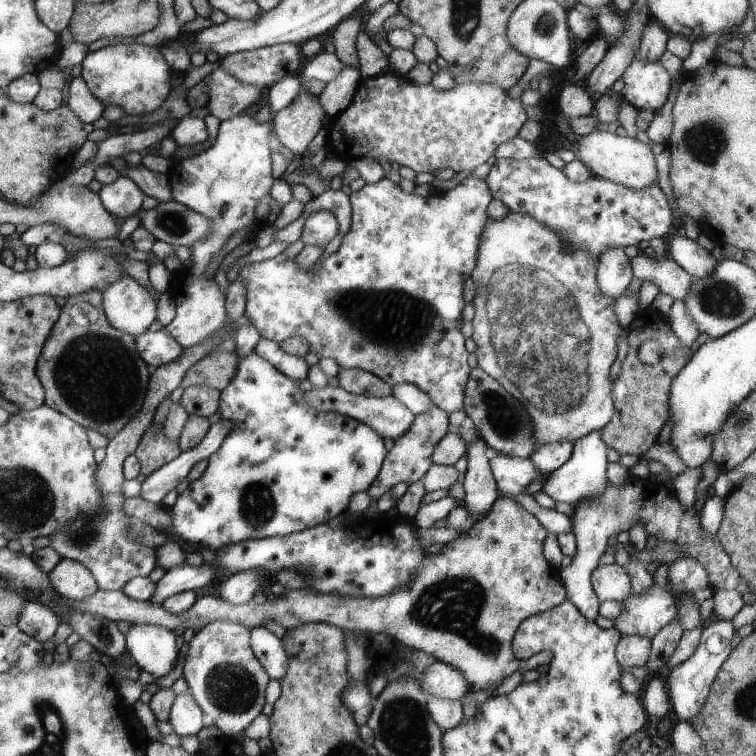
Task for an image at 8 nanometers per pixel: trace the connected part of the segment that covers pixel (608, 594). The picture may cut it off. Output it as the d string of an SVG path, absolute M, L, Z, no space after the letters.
M608 559L602 560L593 568L590 582L599 602L607 600L620 602L630 594L630 576L623 567Z

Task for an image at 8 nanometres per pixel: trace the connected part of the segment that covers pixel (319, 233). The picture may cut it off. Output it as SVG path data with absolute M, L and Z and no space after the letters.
M315 211L301 221L301 240L304 245L324 246L337 234L338 220L327 211Z

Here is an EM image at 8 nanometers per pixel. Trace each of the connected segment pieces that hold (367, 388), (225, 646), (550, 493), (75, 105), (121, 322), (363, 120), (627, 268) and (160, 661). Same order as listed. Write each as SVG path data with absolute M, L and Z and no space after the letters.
M339 369L337 382L342 390L353 395L365 397L389 397L392 388L381 379L361 369Z
M215 619L204 624L189 642L182 678L187 684L189 694L201 708L208 723L221 731L224 737L239 735L260 713L264 706L264 691L270 683L269 676L255 659L250 647L250 630L236 622Z
M599 431L579 438L572 444L572 454L569 459L544 480L540 492L554 502L572 506L578 505L580 501L599 497L602 491L607 488L607 480L605 480L605 466L607 466L607 458L605 458L607 452L605 450L607 448Z
M80 76L71 79L67 92L69 96L66 104L78 115L81 122L92 123L101 116L104 109L102 102L90 93L89 87Z
M129 275L116 280L101 294L106 318L124 333L137 336L155 320L155 300Z
M387 72L374 77L367 77L360 81L351 99L351 104L349 104L343 112L340 112L333 118L333 123L328 128L327 145L332 150L335 158L341 158L343 162L366 156L367 158L372 158L376 162L381 159L385 159L389 163L396 162L399 166L407 166L407 168L413 169L416 173L429 172L431 174L433 169L434 172L437 172L440 168L449 168L449 170L453 170L454 172L469 172L478 164L486 162L492 155L495 156L498 147L502 145L503 142L510 141L515 134L518 134L523 124L525 124L525 120L527 120L527 116L525 116L525 110L523 110L521 102L519 102L519 100L507 98L507 96L501 92L501 88L495 87L494 85L486 83L456 84L449 90L439 90L429 83L426 85L419 85L407 80L406 77Z
M620 247L607 249L597 260L599 291L615 300L625 292L632 280L630 260Z
M155 625L131 626L125 634L124 648L128 657L139 668L148 673L154 680L167 676L175 667L179 651L175 644L177 633L168 628Z

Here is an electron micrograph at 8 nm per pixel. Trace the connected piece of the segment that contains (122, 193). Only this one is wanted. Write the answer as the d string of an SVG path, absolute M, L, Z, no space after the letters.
M119 174L113 182L101 185L97 192L103 208L115 219L125 220L128 216L141 210L141 200L144 194L129 178Z

